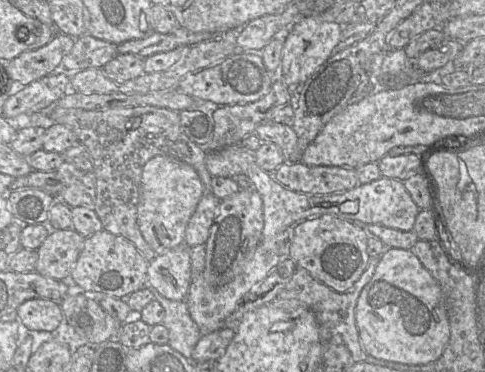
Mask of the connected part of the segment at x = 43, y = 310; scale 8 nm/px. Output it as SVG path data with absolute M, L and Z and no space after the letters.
M31 299L22 303L17 311L18 320L32 331L55 332L63 320L59 304L49 299Z

